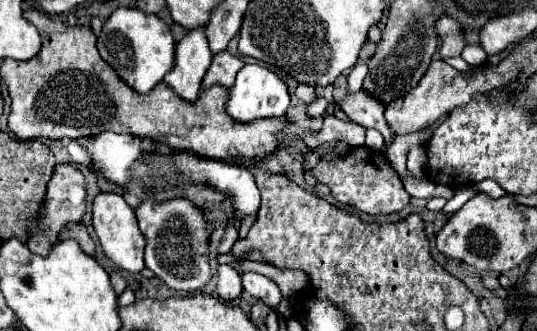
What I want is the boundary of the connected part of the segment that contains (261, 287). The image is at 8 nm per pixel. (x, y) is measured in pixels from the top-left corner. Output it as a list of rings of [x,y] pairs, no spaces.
[[[254,271],[244,273],[242,279],[244,279],[244,289],[246,289],[252,297],[264,301],[268,307],[274,309],[274,307],[282,301],[282,293],[280,293],[278,285],[276,285],[272,279],[268,279],[268,277],[260,275],[260,273],[254,273]]]

